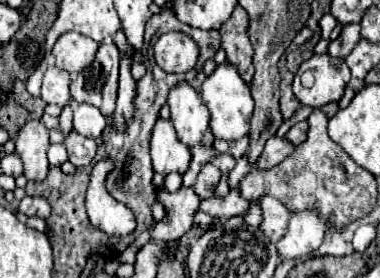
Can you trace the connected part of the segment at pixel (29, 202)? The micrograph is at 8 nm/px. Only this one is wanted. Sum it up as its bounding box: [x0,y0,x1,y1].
[17,196,51,218]

